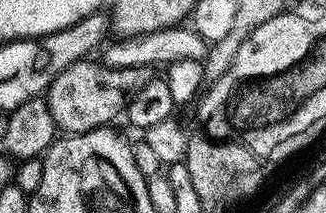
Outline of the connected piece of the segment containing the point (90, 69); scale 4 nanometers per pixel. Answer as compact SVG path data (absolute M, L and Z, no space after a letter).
M80 60L63 68L55 76L49 89L43 97L49 112L53 117L53 123L58 131L66 135L82 134L88 130L99 130L113 124L118 117L122 117L123 111L129 105L129 99L155 77L154 71L148 66L141 67L111 67L104 61Z

